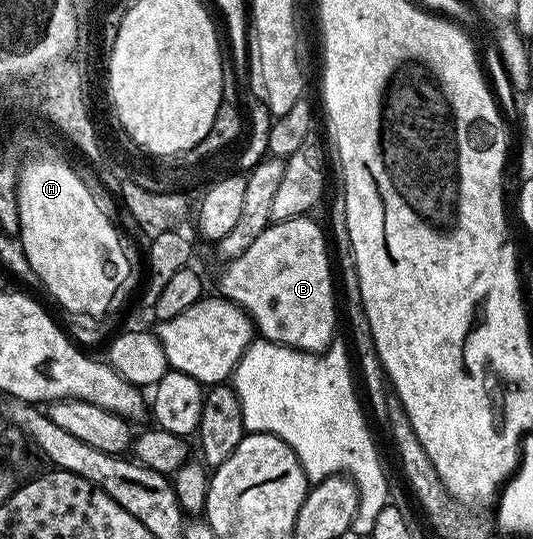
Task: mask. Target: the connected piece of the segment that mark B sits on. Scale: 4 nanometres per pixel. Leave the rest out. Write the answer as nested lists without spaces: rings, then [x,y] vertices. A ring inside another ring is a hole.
[[[288,218],[267,226],[242,256],[225,265],[228,267],[220,278],[219,293],[248,313],[255,333],[263,341],[318,354],[337,337],[338,298],[332,295],[334,266],[328,263],[330,246],[325,231],[323,234],[319,224],[310,219]]]

